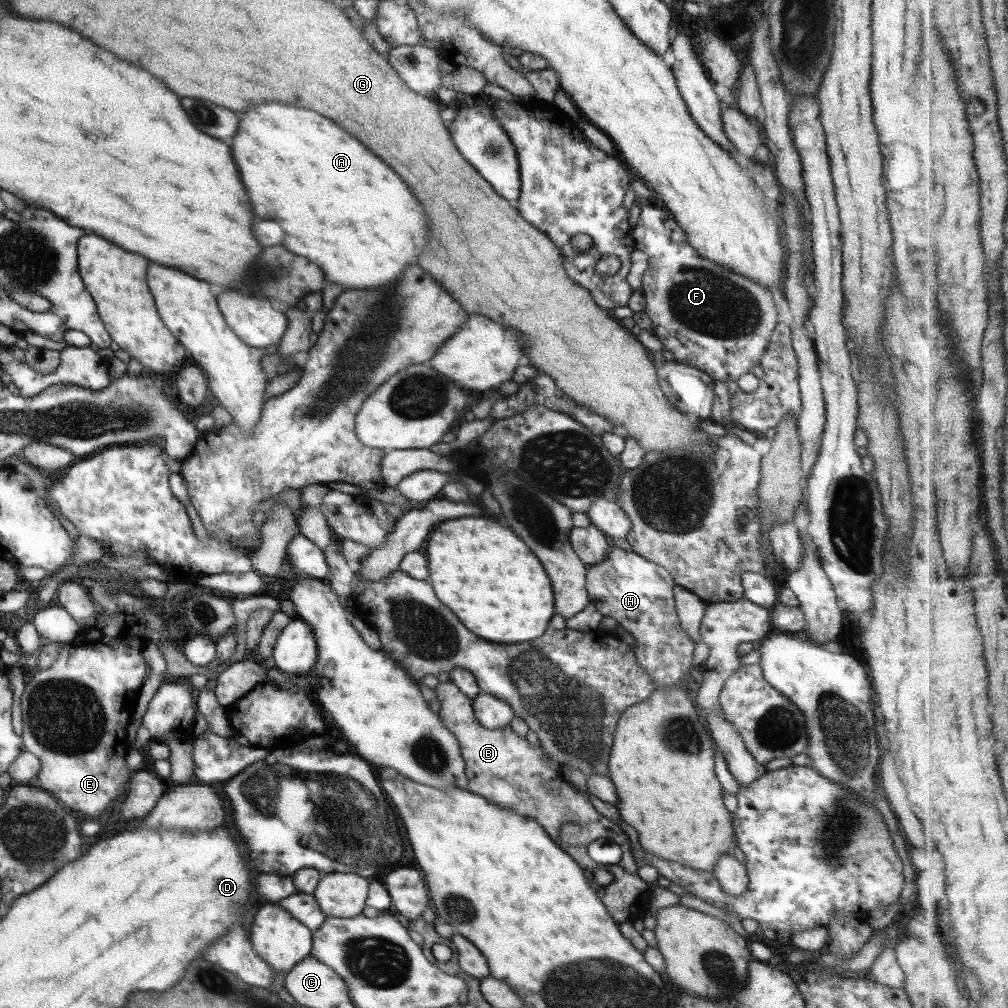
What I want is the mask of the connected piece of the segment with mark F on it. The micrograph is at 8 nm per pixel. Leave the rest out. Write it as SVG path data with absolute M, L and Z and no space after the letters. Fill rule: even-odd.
M658 204L653 206L641 206L639 220L632 227L634 248L647 254L641 291L644 298L642 311L650 320L649 331L673 354L675 361L696 368L715 381L735 381L743 374L751 373L751 368L760 364L760 358L769 345L771 331L778 323L772 292L746 276L701 258L687 242L686 234L670 212Z

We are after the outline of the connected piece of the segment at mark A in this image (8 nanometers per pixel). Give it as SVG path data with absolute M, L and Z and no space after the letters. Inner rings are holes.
M279 102L257 104L257 106L251 106L243 112L239 112L237 118L239 118L237 130L231 138L233 162L239 170L239 178L243 182L245 192L247 192L247 200L251 204L253 214L257 218L263 218L263 220L275 220L281 226L281 230L283 230L283 240L281 240L283 248L287 248L289 252L318 264L323 271L326 282L339 284L343 287L343 290L367 290L370 288L378 290L377 286L385 286L385 284L391 284L391 280L397 280L399 272L403 270L403 264L415 264L415 256L419 254L419 248L423 248L423 234L425 234L423 210L419 208L417 200L411 196L407 186L399 180L399 176L395 176L395 172L391 172L375 154L371 154L363 146L364 143L359 144L355 138L345 134L339 126L335 126L331 120L323 118L321 114L305 110L305 108L297 108L297 106L291 106L291 104L279 104Z

